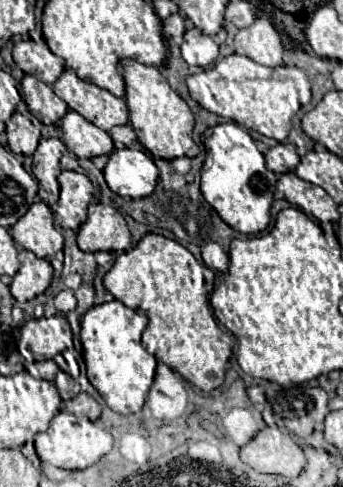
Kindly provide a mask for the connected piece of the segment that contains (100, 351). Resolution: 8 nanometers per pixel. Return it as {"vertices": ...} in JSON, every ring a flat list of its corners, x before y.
{"vertices":[[120,300,92,306,82,318,82,346,90,384,100,392,104,402,118,414,134,414,146,402,156,372,156,358,142,344,142,330,148,318]]}

